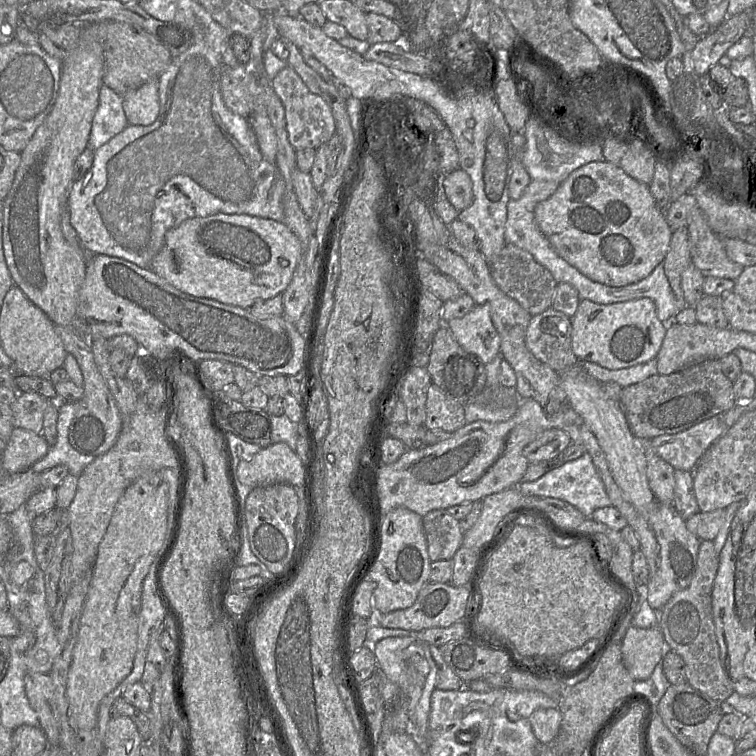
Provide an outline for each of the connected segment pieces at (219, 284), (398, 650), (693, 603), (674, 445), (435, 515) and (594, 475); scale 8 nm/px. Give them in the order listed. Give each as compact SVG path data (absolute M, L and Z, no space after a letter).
M214 214L184 220L167 231L165 244L149 269L177 290L197 298L249 309L254 303L282 294L303 257L297 236L283 223L248 214Z
M417 635L407 637L386 637L373 646L380 669L388 679L399 685L408 696L409 727L406 733L413 736L423 753L427 755L428 723L431 710L431 696L436 688L437 667L429 651L421 647L423 640Z
M700 541L697 566L690 585L675 593L658 613L659 626L662 630L667 647L679 654L685 662L687 683L713 700L723 702L732 695L734 689L720 660L720 650L712 617L712 590L718 566L719 555L715 550L713 541Z
M716 415L694 427L677 434L655 437L649 443L651 449L675 470L693 471L705 451L728 430L723 415Z
M446 509L432 510L423 516L423 529L431 562L451 560L462 546L459 521Z
M586 452L579 458L550 470L536 481L521 483L518 487L525 495L553 497L566 501L579 509L585 517L591 517L598 508L611 506L604 483L591 456Z

